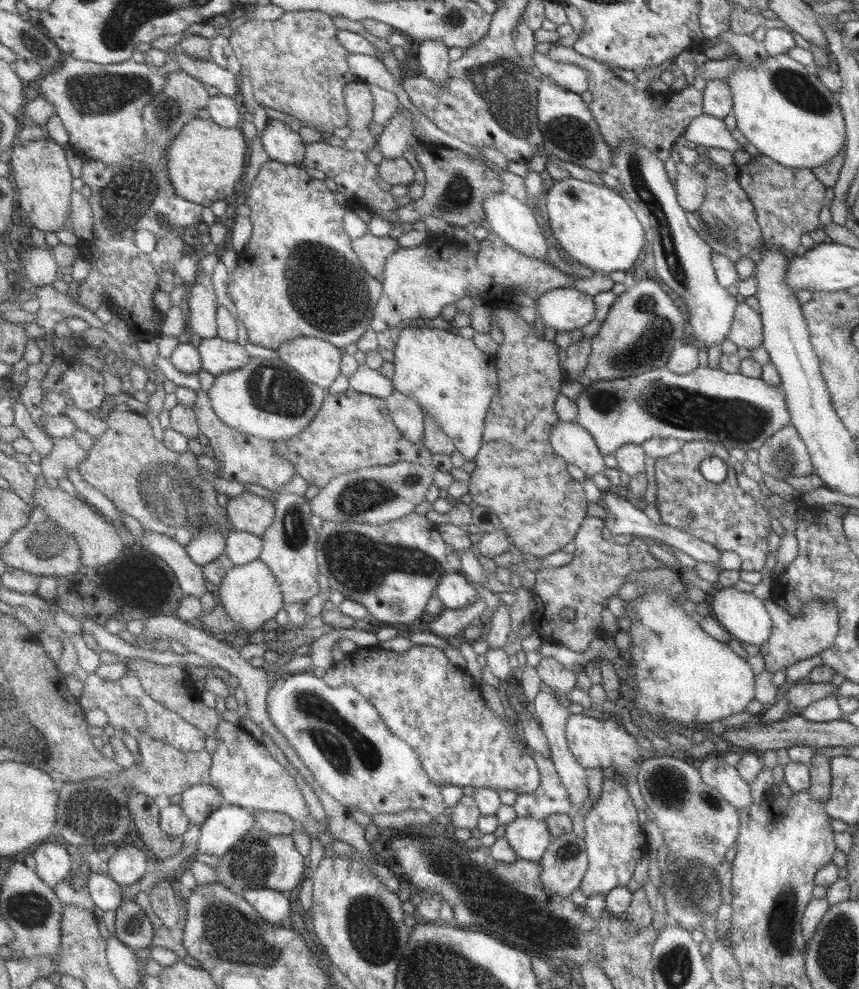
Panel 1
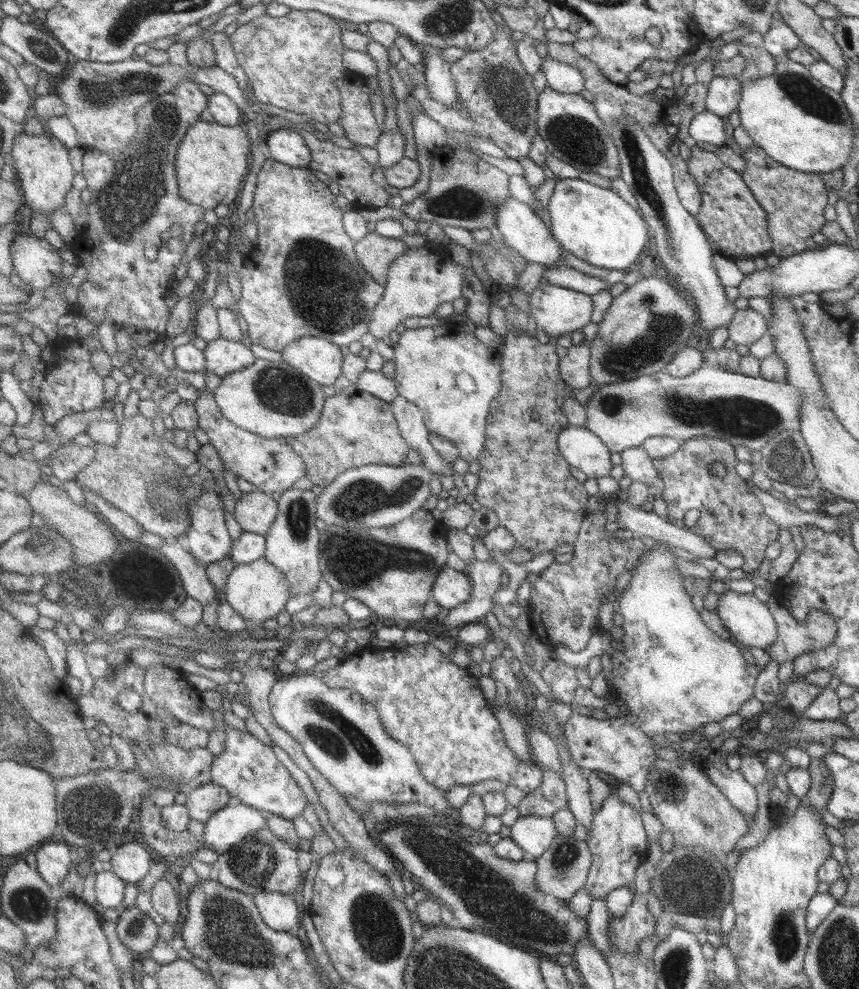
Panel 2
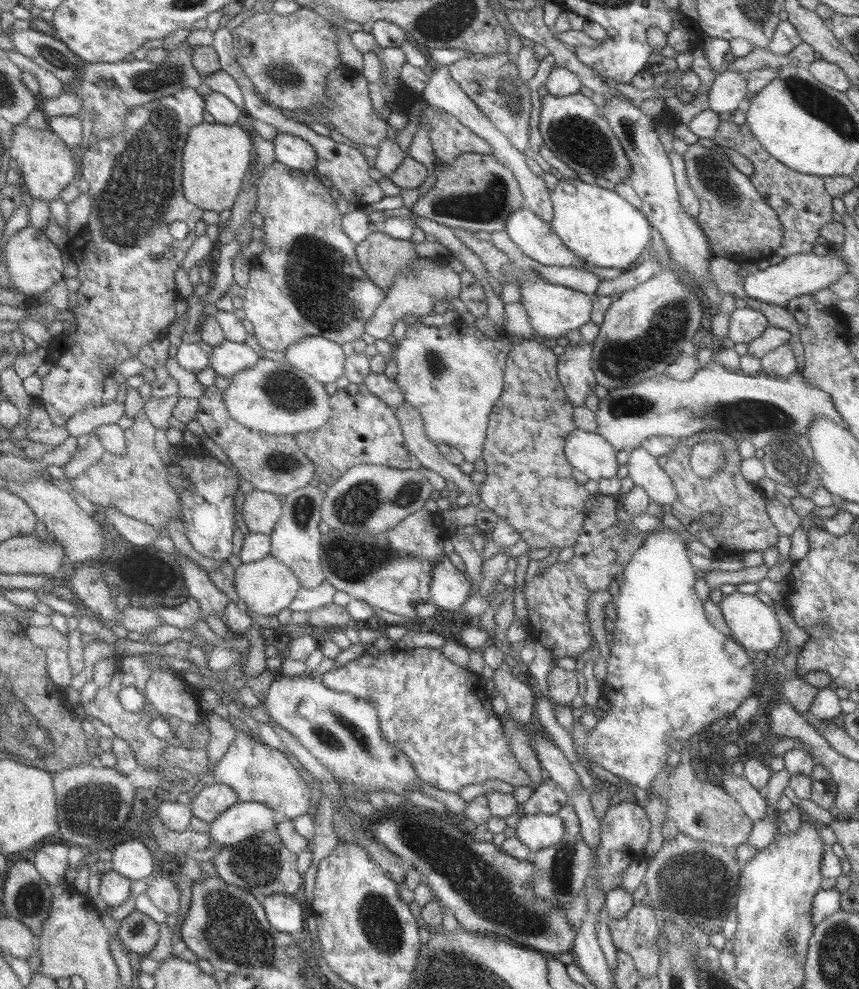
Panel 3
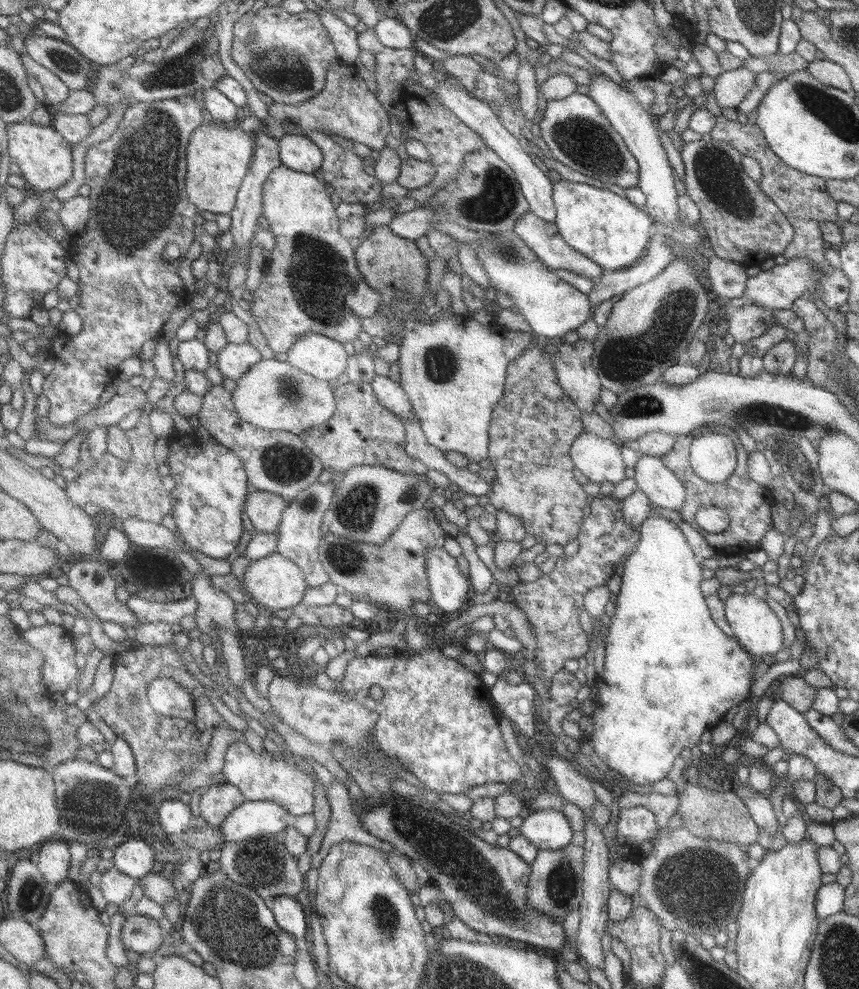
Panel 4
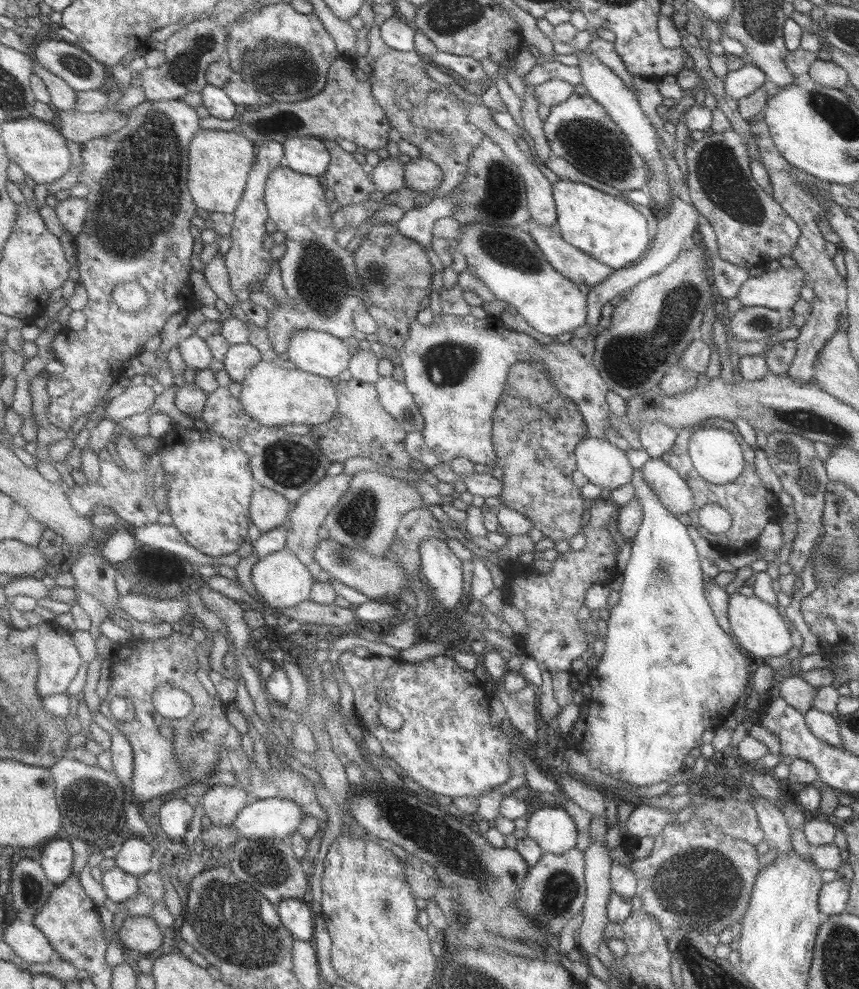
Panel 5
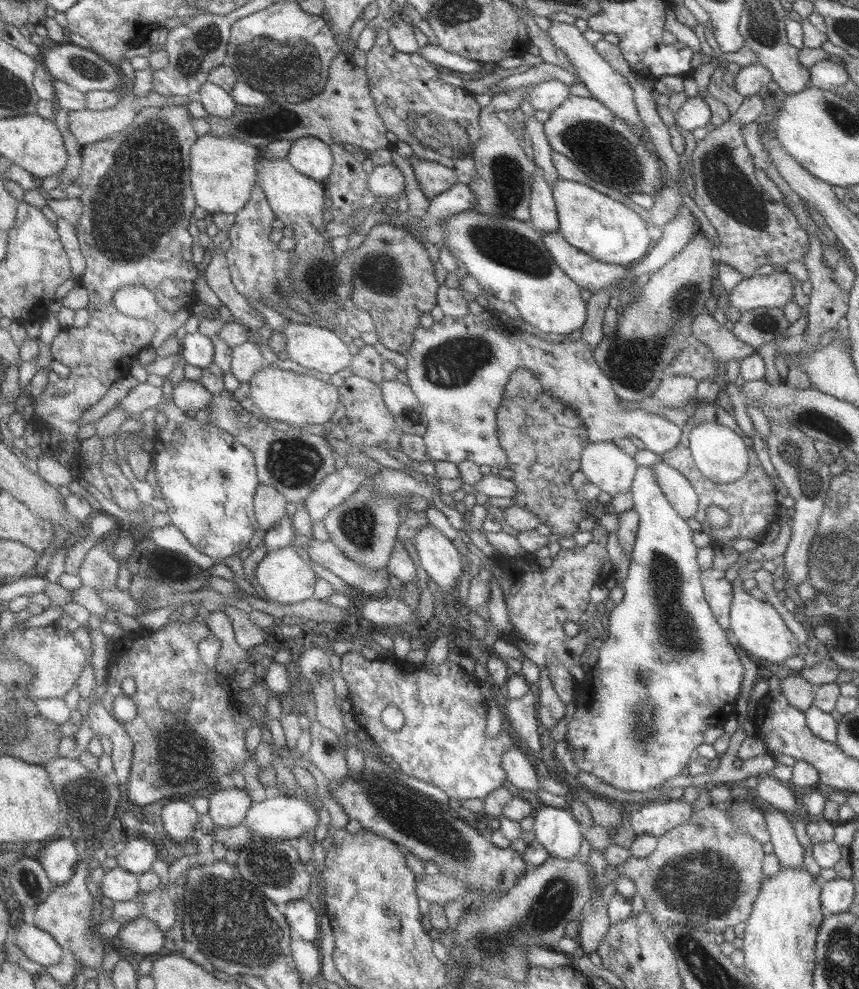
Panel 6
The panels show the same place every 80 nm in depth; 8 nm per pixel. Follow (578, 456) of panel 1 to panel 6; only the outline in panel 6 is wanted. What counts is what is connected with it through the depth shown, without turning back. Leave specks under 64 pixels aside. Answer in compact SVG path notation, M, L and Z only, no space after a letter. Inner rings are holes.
M588 442L580 454L579 472L586 482L594 484L601 492L613 496L629 492L637 465L612 442Z

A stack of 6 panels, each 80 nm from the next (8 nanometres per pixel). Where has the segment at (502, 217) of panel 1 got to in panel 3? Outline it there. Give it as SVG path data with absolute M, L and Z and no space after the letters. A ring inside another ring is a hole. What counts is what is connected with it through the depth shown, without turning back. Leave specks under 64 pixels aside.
M530 209L513 210L503 230L525 256L543 266L571 266L583 269L583 261L561 244L560 238Z

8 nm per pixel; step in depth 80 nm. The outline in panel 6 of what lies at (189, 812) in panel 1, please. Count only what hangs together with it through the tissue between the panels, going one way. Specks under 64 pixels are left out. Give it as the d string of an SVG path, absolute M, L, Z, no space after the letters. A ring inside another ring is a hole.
M233 788L219 790L209 796L208 815L216 827L234 827L243 824L253 803L246 791Z

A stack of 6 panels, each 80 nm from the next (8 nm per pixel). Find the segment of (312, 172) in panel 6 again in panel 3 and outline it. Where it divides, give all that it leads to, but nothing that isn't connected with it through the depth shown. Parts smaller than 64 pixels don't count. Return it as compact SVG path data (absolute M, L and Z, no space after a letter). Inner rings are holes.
M277 133L273 142L280 164L297 171L315 171L317 152L307 140L289 133Z

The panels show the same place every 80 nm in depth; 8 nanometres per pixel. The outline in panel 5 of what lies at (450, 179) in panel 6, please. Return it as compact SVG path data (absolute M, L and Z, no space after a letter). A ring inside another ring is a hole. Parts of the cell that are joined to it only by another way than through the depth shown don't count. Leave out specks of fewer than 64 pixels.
M423 158L410 160L405 166L407 189L427 195L443 185L444 173L435 162Z

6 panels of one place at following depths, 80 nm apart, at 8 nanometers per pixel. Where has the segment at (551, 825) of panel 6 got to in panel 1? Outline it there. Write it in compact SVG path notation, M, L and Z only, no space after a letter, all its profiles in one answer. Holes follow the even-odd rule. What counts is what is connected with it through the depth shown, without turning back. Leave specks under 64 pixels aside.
M515 817L506 824L503 838L519 859L538 862L552 834L546 822L531 817Z

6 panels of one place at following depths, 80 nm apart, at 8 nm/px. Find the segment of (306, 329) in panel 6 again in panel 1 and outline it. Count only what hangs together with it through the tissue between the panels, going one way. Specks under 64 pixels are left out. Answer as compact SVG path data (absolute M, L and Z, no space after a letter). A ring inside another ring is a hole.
M299 337L278 348L276 353L293 370L326 391L341 373L343 352L328 340Z

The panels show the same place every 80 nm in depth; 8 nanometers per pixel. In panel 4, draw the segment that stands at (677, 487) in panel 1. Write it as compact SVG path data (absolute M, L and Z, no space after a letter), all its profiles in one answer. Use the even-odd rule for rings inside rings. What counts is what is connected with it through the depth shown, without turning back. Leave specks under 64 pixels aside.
M711 423L697 428L692 433L676 436L672 448L660 456L663 466L673 472L673 474L681 481L682 487L685 489L685 502L683 503L683 506L677 510L684 520L683 522L687 522L689 526L693 527L694 530L696 530L706 542L720 554L723 550L729 552L729 548L745 550L745 548L755 548L755 546L759 546L759 541L763 534L765 534L765 531L772 527L770 510L771 506L775 503L774 499L769 493L769 488L757 484L757 482L751 480L749 475L747 475L747 456L748 453L745 452L738 440L736 429L730 429L729 427L718 424L713 425ZM713 431L716 432L715 434L727 436L727 438L731 440L737 455L736 465L731 476L726 478L723 482L716 482L715 484L705 482L698 476L695 476L688 463L688 451L691 440L697 438L697 436L701 436L701 434L707 434L706 432ZM709 505L720 508L727 513L729 524L723 532L709 534L708 532L699 529L696 525L696 522L694 521L694 512L697 508Z

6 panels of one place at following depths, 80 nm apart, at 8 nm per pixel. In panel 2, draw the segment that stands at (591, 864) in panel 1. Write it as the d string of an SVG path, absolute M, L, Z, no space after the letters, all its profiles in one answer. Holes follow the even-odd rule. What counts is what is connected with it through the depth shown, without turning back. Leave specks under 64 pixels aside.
M613 790L599 810L594 810L590 832L584 841L590 852L590 865L582 888L591 899L604 899L611 890L629 886L633 882L635 869L642 861L640 854L646 851L648 845L641 815L620 801Z

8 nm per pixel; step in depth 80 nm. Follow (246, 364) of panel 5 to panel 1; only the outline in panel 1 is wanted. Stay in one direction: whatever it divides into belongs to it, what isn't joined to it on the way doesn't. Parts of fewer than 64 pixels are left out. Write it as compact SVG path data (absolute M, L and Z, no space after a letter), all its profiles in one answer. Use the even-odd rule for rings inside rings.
M219 336L202 339L198 349L204 370L215 376L239 370L253 359L245 350L244 338L240 341L228 341Z

